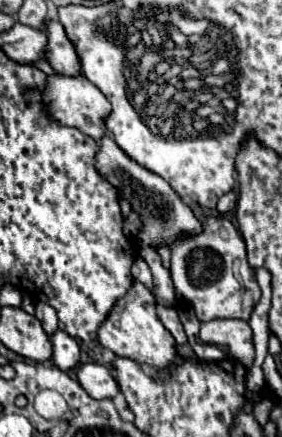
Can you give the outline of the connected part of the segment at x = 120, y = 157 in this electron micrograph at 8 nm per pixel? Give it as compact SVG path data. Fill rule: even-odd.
M106 135L104 139L100 139L100 151L96 155L96 165L100 169L100 173L118 189L122 191L130 203L132 209L140 213L142 223L144 223L144 231L138 235L142 245L156 245L156 243L164 243L164 245L172 245L172 241L178 235L192 235L202 231L202 223L194 217L194 213L190 211L190 207L186 203L182 203L182 199L176 195L176 191L158 175L154 175L152 171L148 171L146 167L138 165L134 159L130 159L116 143L110 135Z

